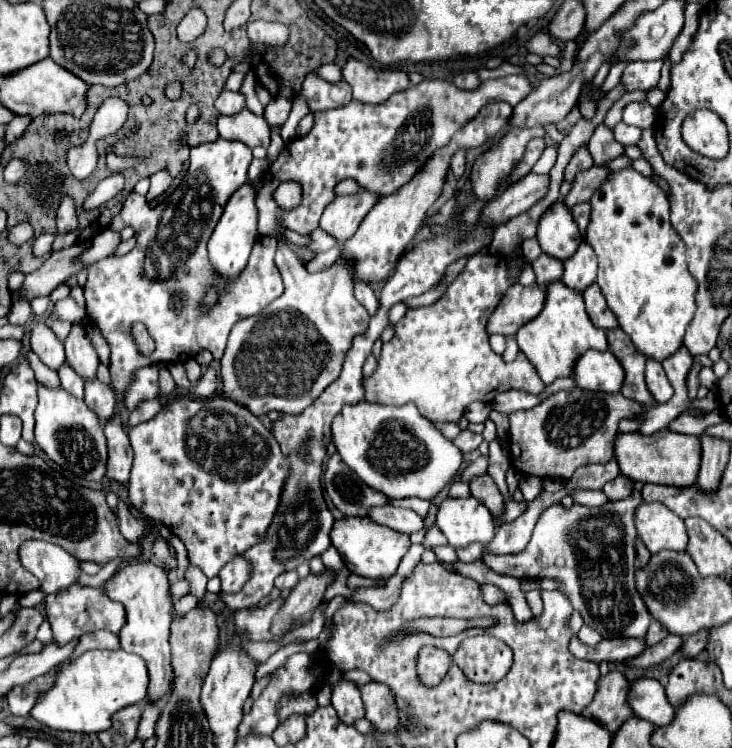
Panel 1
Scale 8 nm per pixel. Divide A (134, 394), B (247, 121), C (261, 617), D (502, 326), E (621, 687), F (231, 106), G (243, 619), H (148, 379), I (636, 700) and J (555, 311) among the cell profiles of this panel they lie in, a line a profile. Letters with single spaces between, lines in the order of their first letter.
A H
B
C G
D
E
F
I
J

